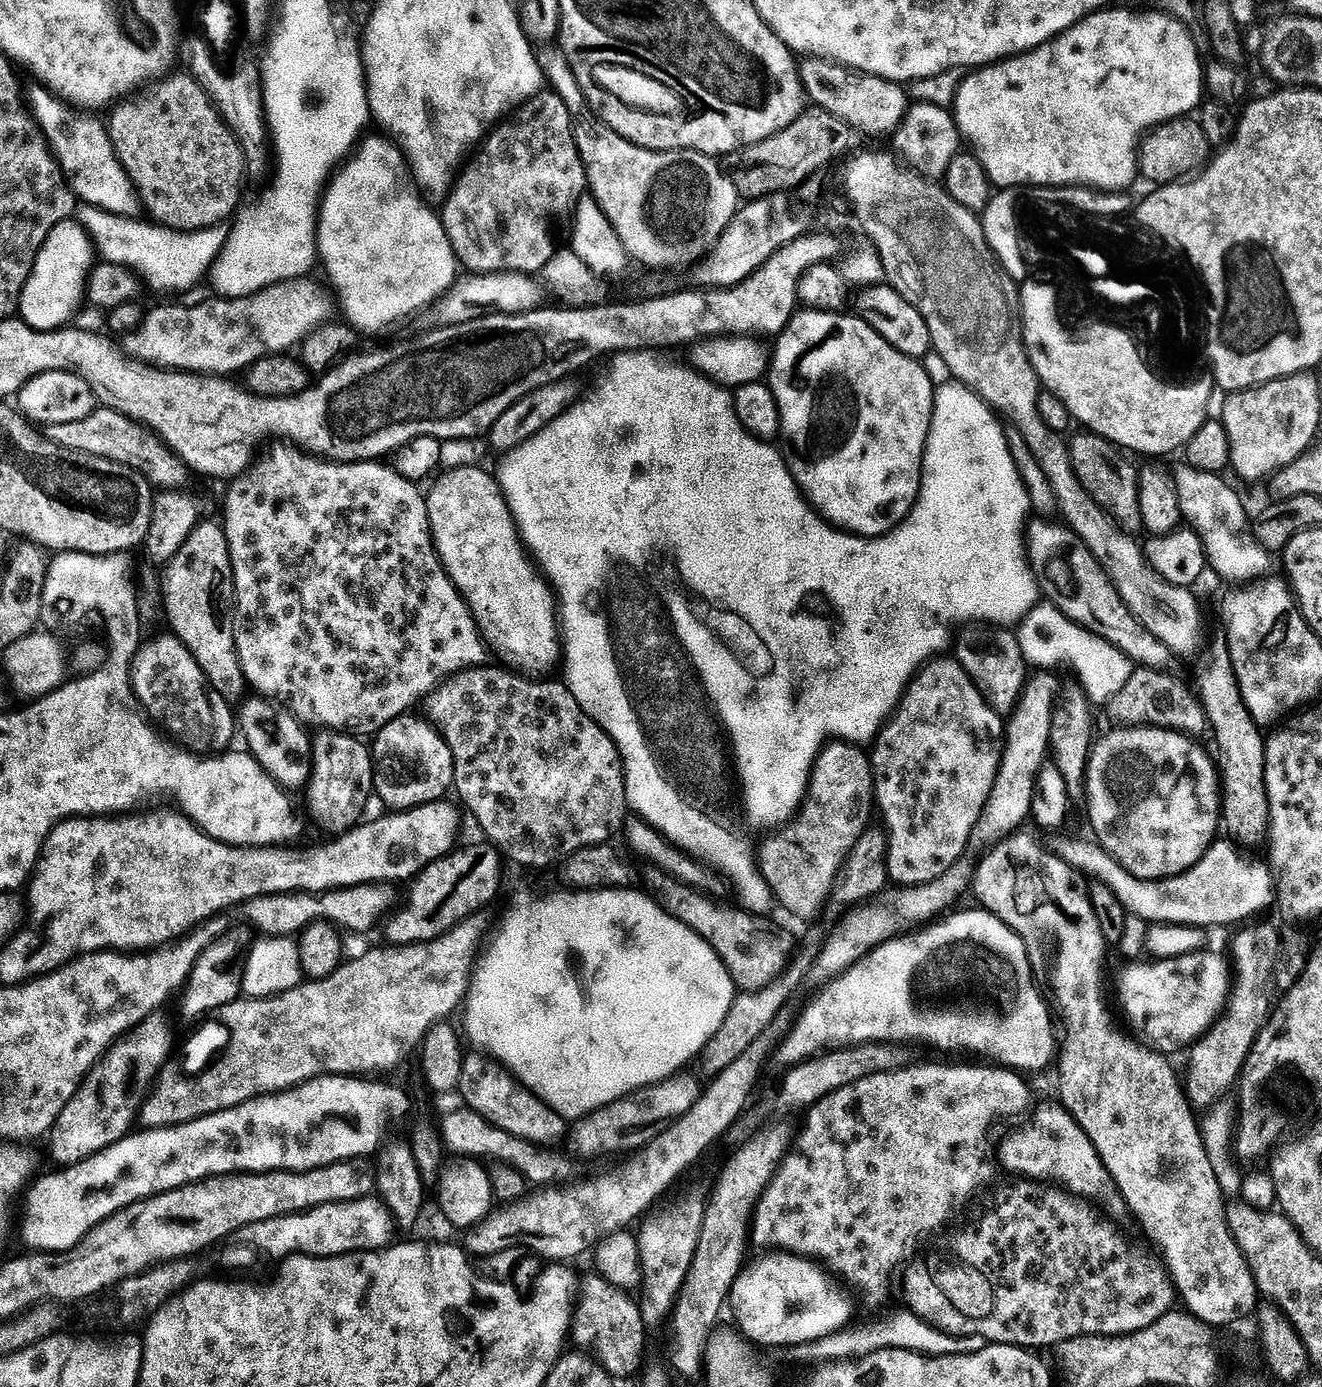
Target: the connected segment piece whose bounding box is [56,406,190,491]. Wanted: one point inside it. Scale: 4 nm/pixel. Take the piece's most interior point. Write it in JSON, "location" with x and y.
{"location":[105,433]}

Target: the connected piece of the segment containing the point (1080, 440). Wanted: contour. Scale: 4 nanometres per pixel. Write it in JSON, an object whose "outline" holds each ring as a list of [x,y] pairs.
{"outline":[[[1100,435],[1071,437],[1072,465],[1074,474],[1078,474],[1078,482],[1090,494],[1092,504],[1103,509],[1107,519],[1125,536],[1136,538],[1144,532],[1142,522],[1142,506],[1138,506],[1140,493],[1140,472],[1130,464],[1125,453],[1120,451],[1111,441]]]}

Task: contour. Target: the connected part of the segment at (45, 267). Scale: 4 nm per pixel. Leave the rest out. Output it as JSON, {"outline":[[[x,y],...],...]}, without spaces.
{"outline":[[[75,219],[58,222],[36,255],[34,270],[20,299],[19,319],[39,332],[55,332],[65,327],[71,321],[68,319],[79,310],[80,303],[85,303],[89,276],[97,260],[98,252],[87,229]]]}

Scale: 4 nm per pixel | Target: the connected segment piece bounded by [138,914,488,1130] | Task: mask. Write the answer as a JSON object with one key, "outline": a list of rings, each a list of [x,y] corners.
{"outline":[[[480,914],[470,916],[436,940],[396,946],[391,950],[387,947],[372,948],[342,963],[324,980],[309,979],[272,999],[239,998],[222,1006],[218,1011],[218,1020],[229,1030],[227,1048],[200,1075],[189,1075],[169,1084],[161,1083],[145,1100],[138,1117],[139,1123],[148,1130],[189,1124],[259,1096],[287,1092],[318,1076],[356,1076],[398,1067],[408,1051],[421,1047],[418,1038],[424,1038],[422,1030],[426,1030],[426,1024],[433,1027],[445,1021],[459,1004],[461,1007],[465,1003],[481,955],[480,943],[488,928],[482,917]]]}

